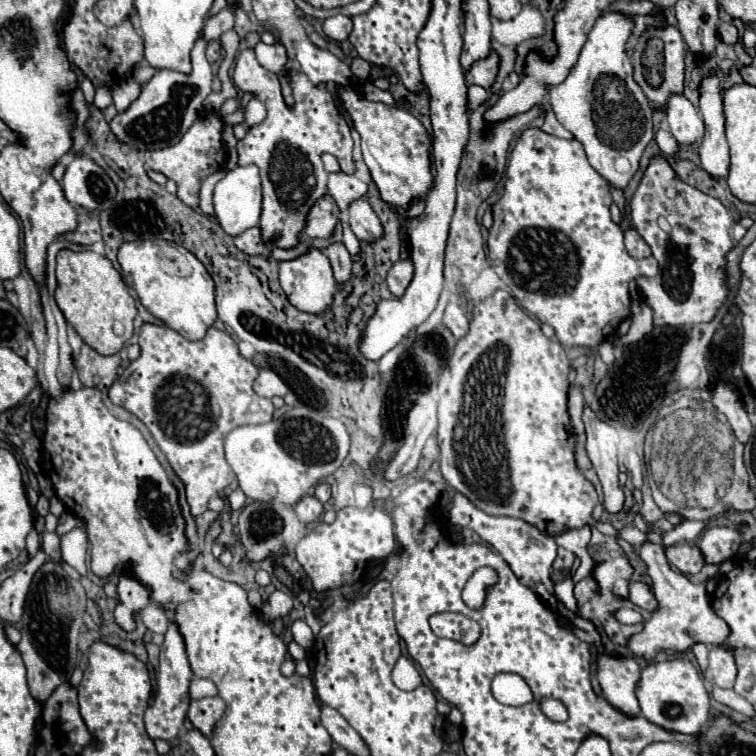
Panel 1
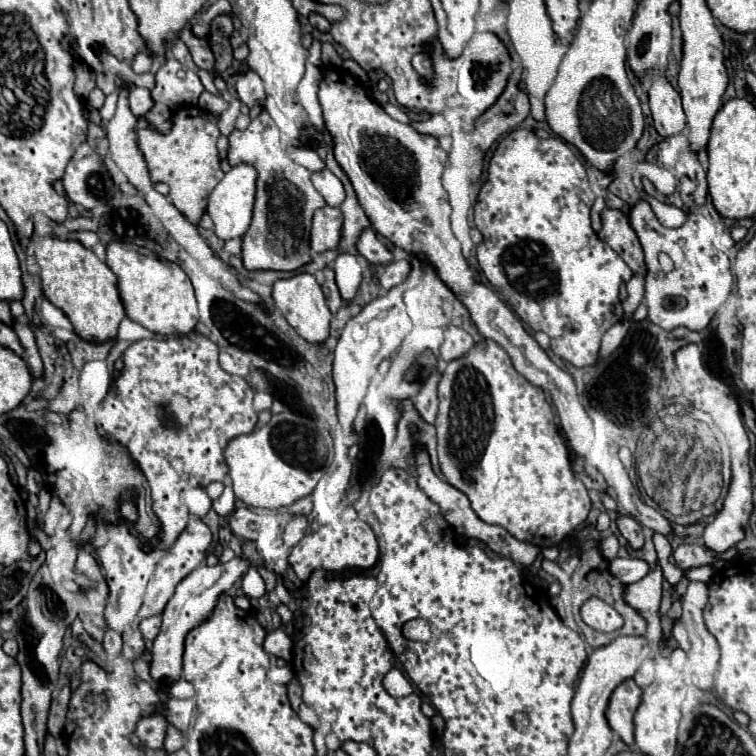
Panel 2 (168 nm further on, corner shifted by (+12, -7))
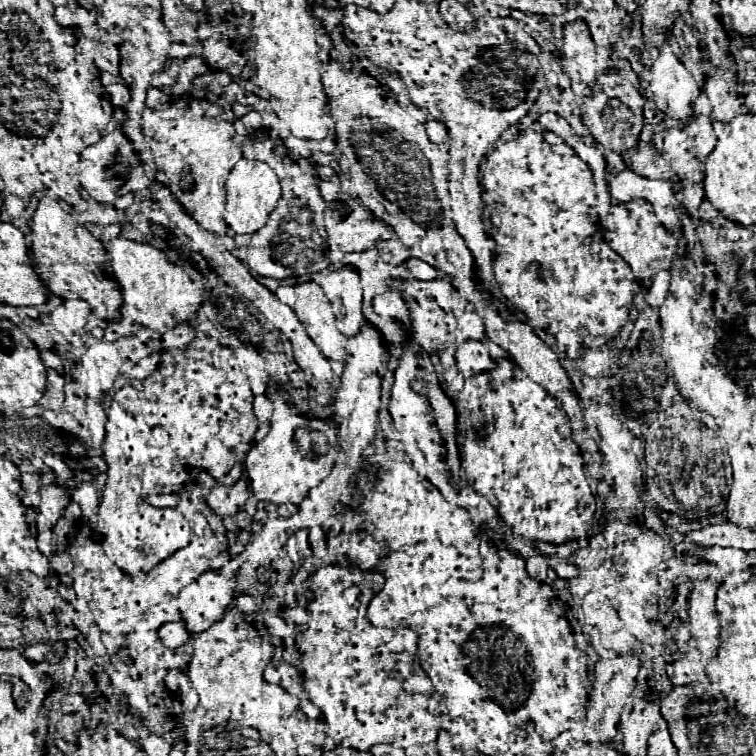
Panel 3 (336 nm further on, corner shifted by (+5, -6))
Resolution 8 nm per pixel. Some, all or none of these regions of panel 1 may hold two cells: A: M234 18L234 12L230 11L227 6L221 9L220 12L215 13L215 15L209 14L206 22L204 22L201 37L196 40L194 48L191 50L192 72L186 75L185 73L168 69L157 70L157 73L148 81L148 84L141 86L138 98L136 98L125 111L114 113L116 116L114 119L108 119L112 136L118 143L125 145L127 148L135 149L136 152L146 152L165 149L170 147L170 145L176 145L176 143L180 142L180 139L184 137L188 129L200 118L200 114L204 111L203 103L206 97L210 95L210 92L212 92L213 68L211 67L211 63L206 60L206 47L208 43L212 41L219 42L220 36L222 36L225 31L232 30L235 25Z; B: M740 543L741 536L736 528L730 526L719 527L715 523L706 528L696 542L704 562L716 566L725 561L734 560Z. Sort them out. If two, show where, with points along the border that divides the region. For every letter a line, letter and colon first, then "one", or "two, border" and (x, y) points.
A: one
B: one

